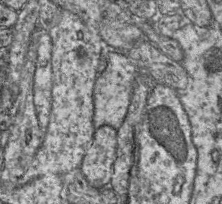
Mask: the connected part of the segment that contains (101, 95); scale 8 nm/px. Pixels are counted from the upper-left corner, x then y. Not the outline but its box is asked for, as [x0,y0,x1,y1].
[93,49,139,130]

